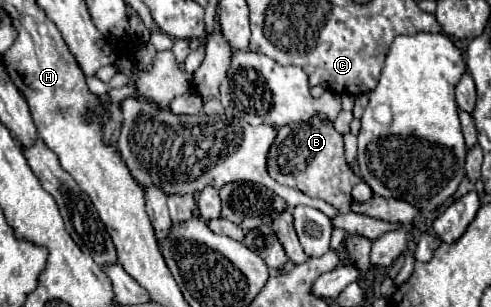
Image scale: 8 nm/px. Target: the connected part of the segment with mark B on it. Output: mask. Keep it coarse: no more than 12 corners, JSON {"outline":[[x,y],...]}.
{"outline":[[331,121],[277,129],[267,157],[281,185],[351,213],[361,177]]}

